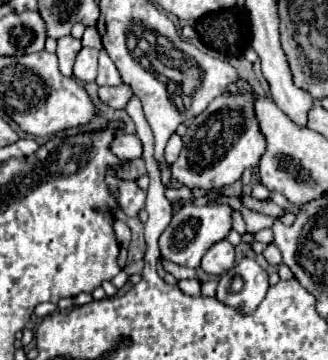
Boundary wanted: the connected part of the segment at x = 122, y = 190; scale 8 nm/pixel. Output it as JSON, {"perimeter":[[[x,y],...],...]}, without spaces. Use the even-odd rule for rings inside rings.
{"perimeter":[[[112,167],[108,169],[108,191],[116,197],[118,207],[128,215],[128,217],[138,217],[138,213],[146,205],[146,195],[148,191],[138,187],[138,181],[132,179],[120,179],[118,169]]]}

